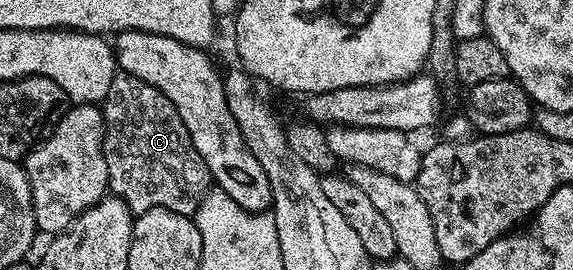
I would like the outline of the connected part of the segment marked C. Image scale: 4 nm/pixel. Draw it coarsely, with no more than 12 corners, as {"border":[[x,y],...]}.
{"border":[[119,70],[102,104],[109,190],[193,216],[212,187],[177,107]]}

